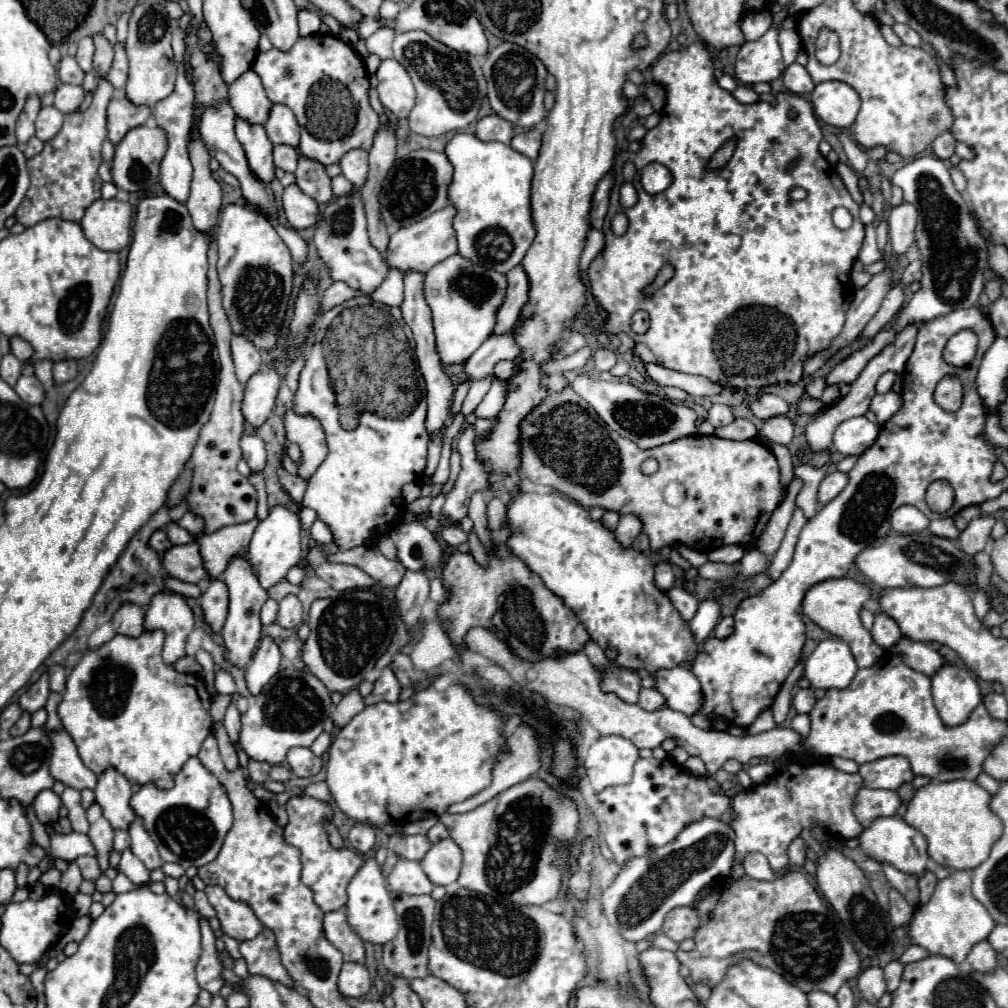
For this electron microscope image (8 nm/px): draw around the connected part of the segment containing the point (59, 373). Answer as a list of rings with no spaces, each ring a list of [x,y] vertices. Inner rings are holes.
[[[73,359],[71,361],[59,361],[53,365],[53,379],[57,385],[67,383],[75,377],[77,377],[77,363]]]

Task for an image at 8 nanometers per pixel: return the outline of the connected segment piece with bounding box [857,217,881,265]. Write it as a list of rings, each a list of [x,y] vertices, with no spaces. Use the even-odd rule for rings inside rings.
[[[875,217],[873,223],[865,225],[865,241],[863,241],[863,247],[861,247],[859,257],[857,257],[863,265],[871,265],[871,263],[881,259],[881,251],[877,247],[877,233],[875,233],[879,223],[881,223],[881,217]]]

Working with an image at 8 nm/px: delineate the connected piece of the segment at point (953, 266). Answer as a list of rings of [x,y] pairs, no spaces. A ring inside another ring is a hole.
[[[927,155],[917,157],[905,167],[901,167],[893,179],[893,185],[899,185],[903,189],[903,199],[911,201],[917,211],[917,229],[915,229],[915,241],[919,257],[923,259],[923,279],[921,289],[911,297],[911,301],[897,313],[895,321],[889,329],[881,329],[869,345],[863,349],[851,353],[841,363],[837,363],[829,375],[827,383],[853,383],[859,373],[865,369],[865,365],[879,355],[887,345],[893,345],[895,335],[903,331],[907,325],[925,325],[937,317],[943,317],[955,309],[977,305],[979,295],[983,293],[983,271],[987,265],[987,241],[981,237],[979,227],[975,219],[969,215],[969,207],[963,201],[961,193],[955,189],[949,167],[945,161]]]

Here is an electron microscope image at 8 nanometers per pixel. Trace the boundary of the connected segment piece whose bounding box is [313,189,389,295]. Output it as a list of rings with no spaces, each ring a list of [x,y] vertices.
[[[355,189],[355,193],[351,197],[335,197],[325,207],[321,217],[323,219],[315,227],[313,243],[315,243],[321,259],[327,263],[333,281],[343,281],[351,289],[359,289],[359,291],[365,291],[367,295],[371,295],[389,275],[389,265],[383,261],[381,253],[369,243],[367,221],[365,221],[359,189]]]

